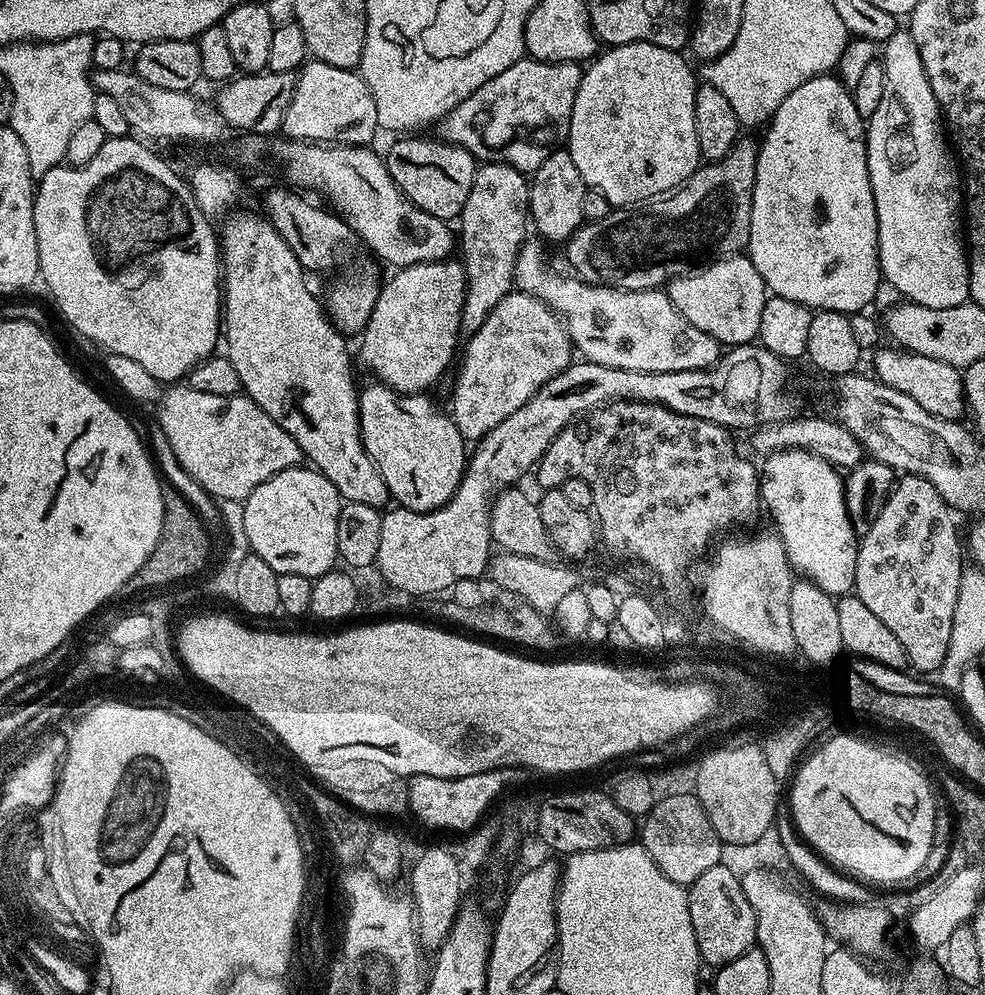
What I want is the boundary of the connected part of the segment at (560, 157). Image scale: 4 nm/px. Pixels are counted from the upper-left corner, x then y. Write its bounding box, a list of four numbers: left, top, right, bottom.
[528,150,586,242]

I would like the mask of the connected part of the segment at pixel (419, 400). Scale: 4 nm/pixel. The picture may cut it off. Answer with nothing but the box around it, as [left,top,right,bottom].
[359,382,466,512]

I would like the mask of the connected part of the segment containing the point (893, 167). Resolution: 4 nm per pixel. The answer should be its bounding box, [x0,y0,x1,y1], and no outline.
[866,30,968,309]

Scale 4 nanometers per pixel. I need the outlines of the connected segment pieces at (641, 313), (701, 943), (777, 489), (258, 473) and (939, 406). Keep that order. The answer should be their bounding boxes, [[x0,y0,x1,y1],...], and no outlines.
[[514,238,722,372],[686,862,756,966],[760,448,858,598],[154,386,301,502],[871,346,965,421]]

